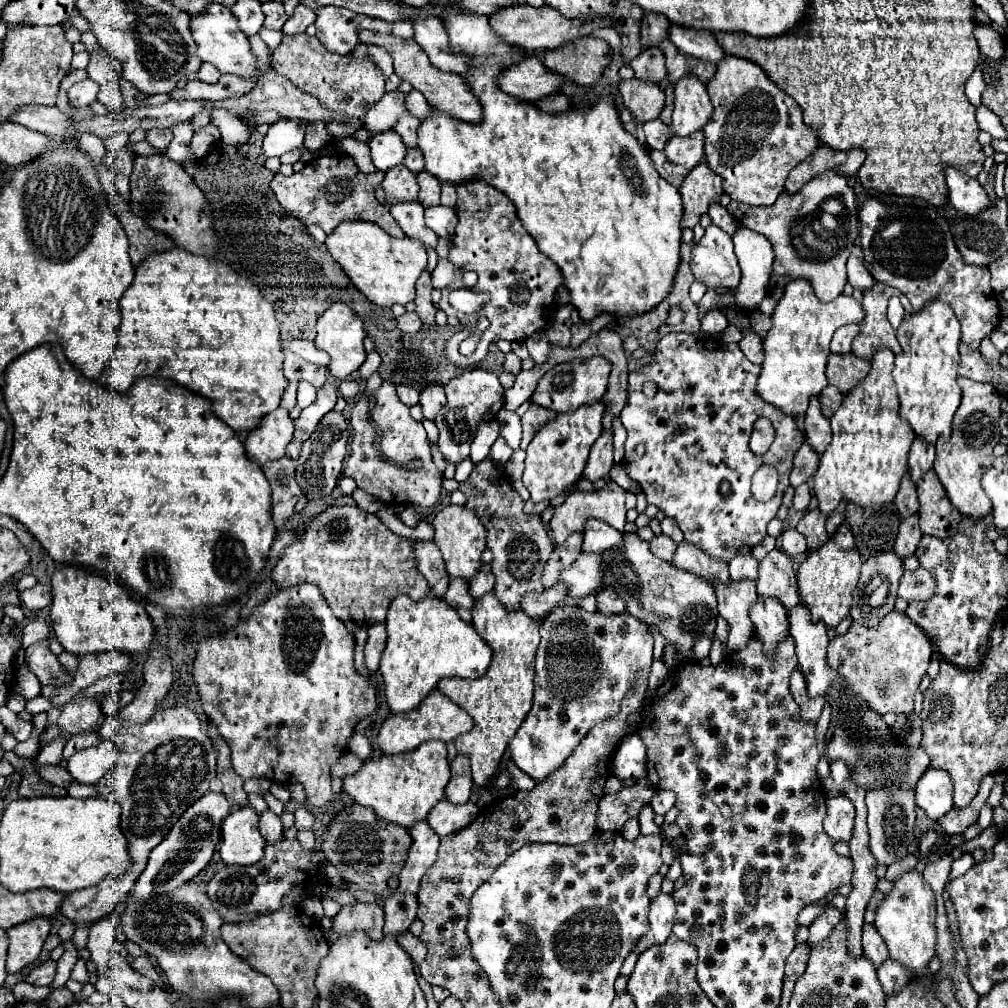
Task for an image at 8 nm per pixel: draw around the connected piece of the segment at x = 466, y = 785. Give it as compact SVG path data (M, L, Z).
M462 754L456 756L452 764L452 778L446 786L446 800L454 804L464 804L472 796L472 774L470 774L470 760Z

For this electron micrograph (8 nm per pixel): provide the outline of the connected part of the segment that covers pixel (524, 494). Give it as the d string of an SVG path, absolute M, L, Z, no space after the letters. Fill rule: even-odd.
M516 450L516 452L512 454L512 458L506 462L504 472L506 472L506 478L510 480L510 484L514 486L514 490L520 494L520 498L522 498L522 500L528 500L528 498L530 498L530 494L528 494L526 486L522 484L524 458L526 458L526 452L524 452L524 450Z

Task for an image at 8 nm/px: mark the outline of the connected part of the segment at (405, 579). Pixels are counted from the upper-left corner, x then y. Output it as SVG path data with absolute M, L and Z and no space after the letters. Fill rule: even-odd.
M330 506L326 508L318 518L314 518L308 526L308 530L302 534L298 542L288 546L284 550L282 560L276 564L272 578L276 586L296 586L296 584L316 584L322 594L326 596L332 612L342 622L356 622L356 624L374 624L384 622L390 602L406 594L414 600L424 598L430 592L430 586L426 578L416 570L416 556L412 556L414 542L410 538L396 536L392 530L388 530L376 514L368 514L360 510L358 506Z

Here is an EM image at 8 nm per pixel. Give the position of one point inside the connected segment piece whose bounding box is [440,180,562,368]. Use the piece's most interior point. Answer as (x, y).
(522, 283)

